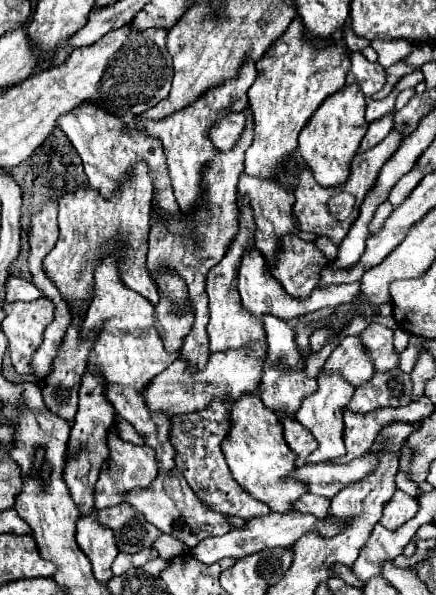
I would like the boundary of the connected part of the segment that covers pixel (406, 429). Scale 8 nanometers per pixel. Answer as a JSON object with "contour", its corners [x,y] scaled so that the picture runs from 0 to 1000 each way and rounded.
{"contour":[[[901,709],[897,716],[888,716],[888,719],[878,723],[878,739],[883,739],[883,743],[897,743],[897,750],[915,753],[915,746],[920,746],[924,739],[933,739],[933,733],[938,733],[947,723],[952,723],[952,719],[947,719],[943,713],[911,713],[911,709]]]}

